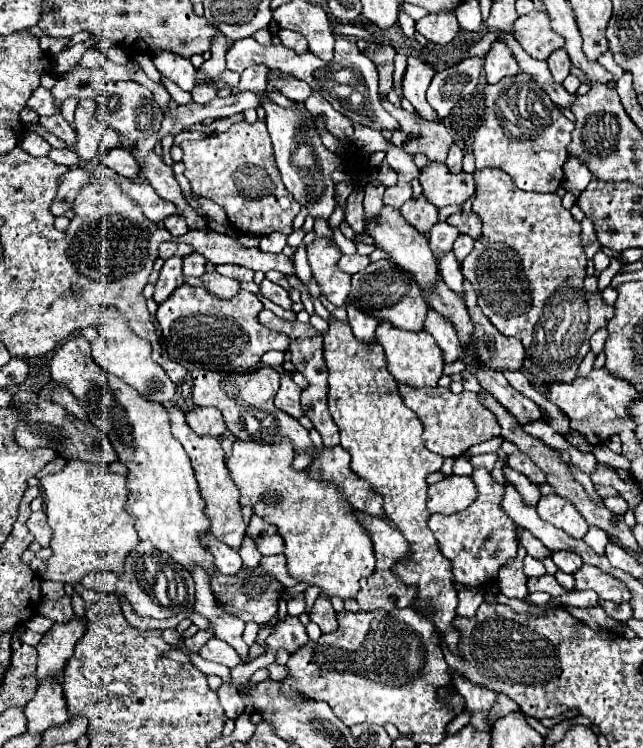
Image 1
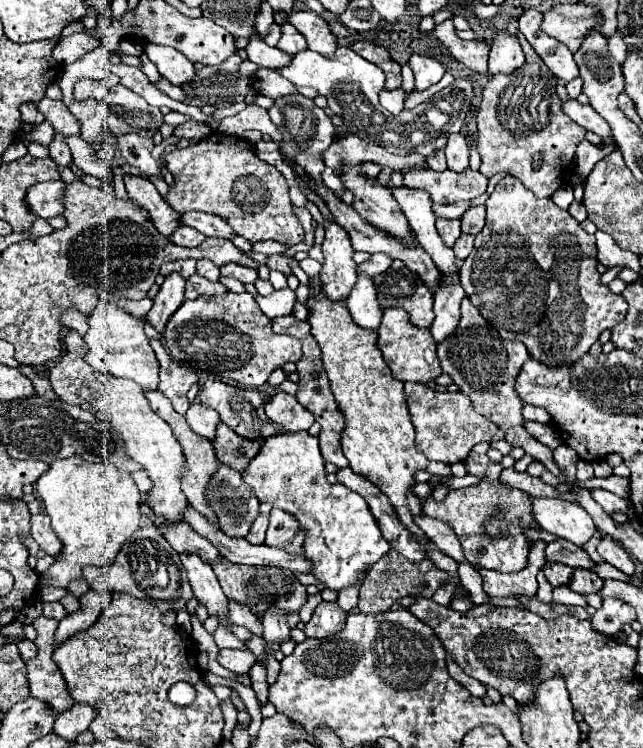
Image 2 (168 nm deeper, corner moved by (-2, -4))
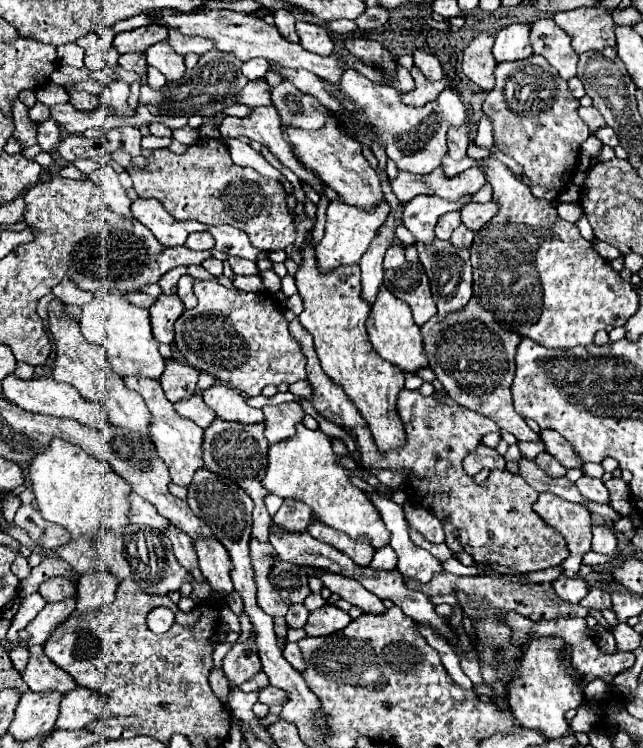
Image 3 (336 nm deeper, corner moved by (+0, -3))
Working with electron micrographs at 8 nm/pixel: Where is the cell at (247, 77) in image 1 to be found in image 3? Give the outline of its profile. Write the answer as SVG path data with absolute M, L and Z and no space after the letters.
M288 80L272 90L272 102L280 114L282 128L320 130L328 118L328 110L314 96L300 92Z

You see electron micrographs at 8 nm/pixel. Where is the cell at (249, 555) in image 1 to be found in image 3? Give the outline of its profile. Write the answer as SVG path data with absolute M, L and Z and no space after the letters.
M216 418L206 430L204 430L204 466L220 476L226 476L234 480L240 488L248 492L248 496L254 500L254 512L252 512L252 538L256 540L268 540L270 536L270 514L264 506L264 496L268 494L260 480L264 478L266 464L268 464L268 440L264 436L264 424L238 424L238 422L226 422Z

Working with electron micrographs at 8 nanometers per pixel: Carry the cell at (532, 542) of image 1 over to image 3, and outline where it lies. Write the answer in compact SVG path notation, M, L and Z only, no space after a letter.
M560 576L556 580L552 580L552 588L556 590L556 594L566 600L566 602L580 602L586 592L588 592L588 582L584 578L566 578L566 576Z

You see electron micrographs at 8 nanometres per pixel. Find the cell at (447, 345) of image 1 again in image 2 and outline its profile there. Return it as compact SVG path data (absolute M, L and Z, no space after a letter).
M458 273L450 275L440 275L440 285L434 291L434 313L436 319L430 327L432 337L436 341L444 341L454 329L458 327L460 321L460 303L466 297Z

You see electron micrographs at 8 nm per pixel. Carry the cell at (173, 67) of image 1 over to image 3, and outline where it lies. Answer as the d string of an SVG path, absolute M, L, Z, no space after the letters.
M166 42L152 44L146 50L146 60L148 60L148 66L160 70L170 82L180 80L180 76L184 76L184 70L186 70L184 58L180 54L172 52L172 48Z

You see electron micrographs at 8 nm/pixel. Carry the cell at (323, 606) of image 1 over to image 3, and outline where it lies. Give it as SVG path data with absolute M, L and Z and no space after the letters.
M324 604L322 608L314 610L304 626L306 636L328 636L334 634L338 630L342 630L344 626L350 624L350 614L340 610L334 604Z

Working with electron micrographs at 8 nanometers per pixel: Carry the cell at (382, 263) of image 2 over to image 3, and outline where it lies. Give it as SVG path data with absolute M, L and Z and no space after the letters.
M388 248L388 252L384 254L384 270L388 268L398 268L404 262L404 250L402 248Z

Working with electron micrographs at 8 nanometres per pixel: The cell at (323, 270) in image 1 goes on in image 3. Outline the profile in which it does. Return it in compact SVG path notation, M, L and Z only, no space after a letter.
M332 200L326 210L326 234L316 248L318 270L322 274L328 274L338 266L356 264L362 258L362 254L366 252L368 244L372 242L372 236L376 236L376 228L380 228L380 224L384 224L388 214L390 214L390 206L386 202L382 202L378 208L374 208L370 212L364 212L360 208L344 204L340 200Z

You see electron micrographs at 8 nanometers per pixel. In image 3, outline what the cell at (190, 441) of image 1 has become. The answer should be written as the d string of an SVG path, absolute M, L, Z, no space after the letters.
M124 378L126 386L130 390L136 390L142 394L150 414L152 414L152 420L150 420L150 438L152 442L156 444L156 450L158 450L158 456L166 462L168 470L170 470L170 478L174 484L178 486L184 486L188 488L192 484L192 476L196 470L200 470L204 466L204 460L202 460L202 432L192 420L188 418L182 418L174 412L174 406L172 402L164 396L164 392L160 390L160 382L158 380L150 380L150 378Z

